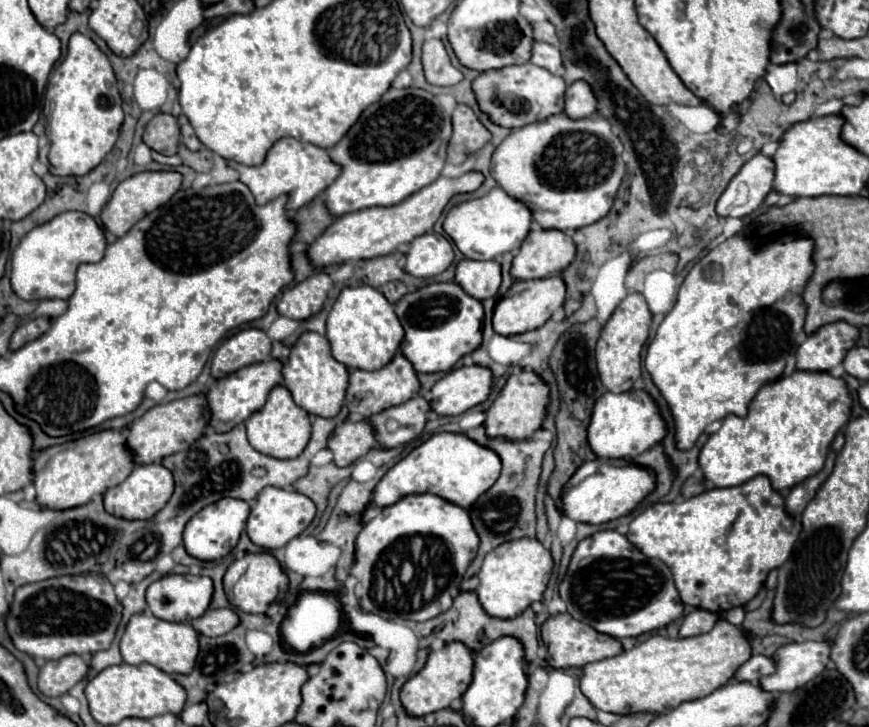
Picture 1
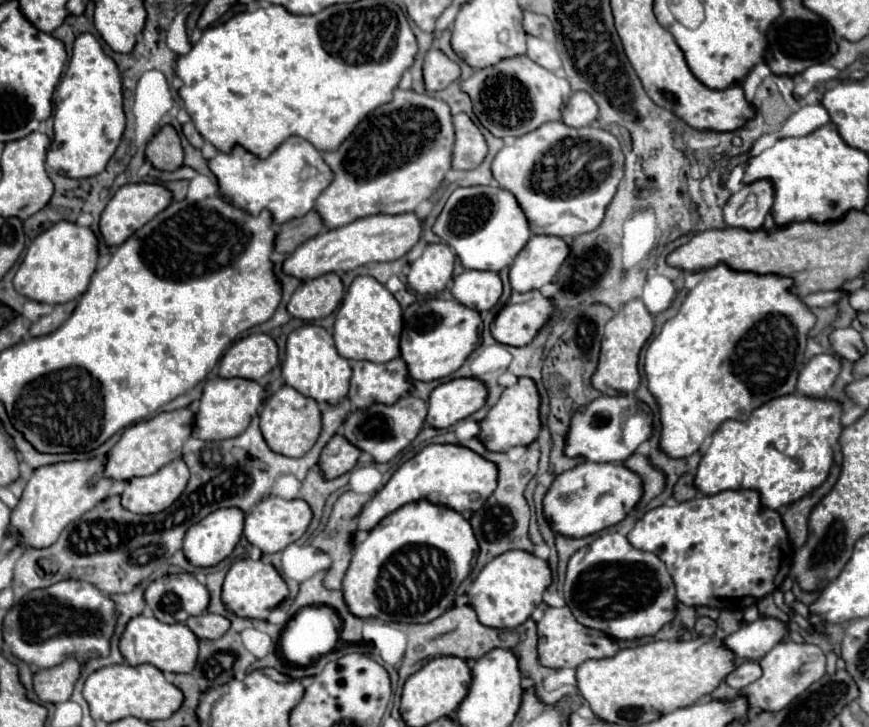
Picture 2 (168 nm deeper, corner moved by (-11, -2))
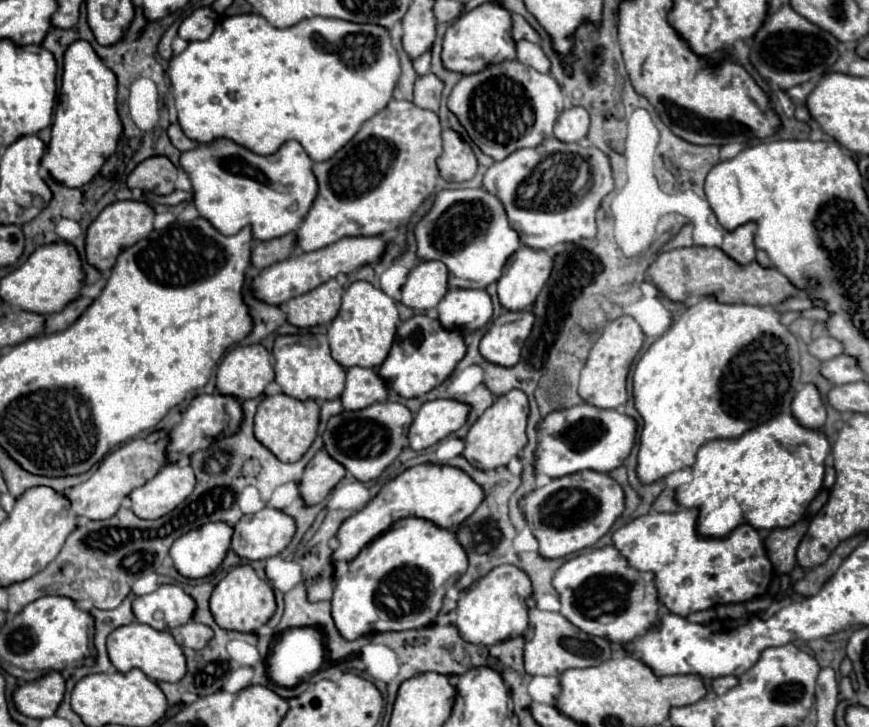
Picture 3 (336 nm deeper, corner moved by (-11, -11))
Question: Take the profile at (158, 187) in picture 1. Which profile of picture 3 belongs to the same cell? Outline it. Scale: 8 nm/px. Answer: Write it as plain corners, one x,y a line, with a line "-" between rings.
123,200
123,202
109,204
87,228
87,236
85,236
87,262
91,266
95,266
99,272
111,270
115,266
121,250
133,246
135,242
139,242
153,230
153,218
155,218
155,212
143,202

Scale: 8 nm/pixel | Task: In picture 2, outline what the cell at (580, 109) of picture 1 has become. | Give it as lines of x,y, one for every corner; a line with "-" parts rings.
575,91
563,107
563,123
571,127
593,125
597,121
597,115
599,107
595,105
595,99
583,91

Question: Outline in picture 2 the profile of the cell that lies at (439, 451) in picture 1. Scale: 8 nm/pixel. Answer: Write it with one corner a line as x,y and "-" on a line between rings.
427,445
413,459
405,461
387,481
387,485
363,507
359,515
359,529
375,527
383,517
403,507
405,503
427,499
437,505
447,505
459,513
477,511
497,487
499,469
479,453
461,445

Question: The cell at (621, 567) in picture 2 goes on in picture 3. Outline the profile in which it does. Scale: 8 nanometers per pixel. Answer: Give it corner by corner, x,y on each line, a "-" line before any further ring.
605,546
569,558
553,576
553,588
561,600
561,614
587,634
607,638
611,642
627,642
635,634
643,634
657,618
659,598
653,584
653,574
643,574
625,566
623,556
613,548

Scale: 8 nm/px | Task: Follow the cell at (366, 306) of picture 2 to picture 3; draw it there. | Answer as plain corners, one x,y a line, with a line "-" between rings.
353,282
343,294
343,304
335,320
327,328
327,338
333,358
343,366
361,366
361,368
379,368
387,358
391,344
395,340
399,324
399,312
395,302
379,288
369,282

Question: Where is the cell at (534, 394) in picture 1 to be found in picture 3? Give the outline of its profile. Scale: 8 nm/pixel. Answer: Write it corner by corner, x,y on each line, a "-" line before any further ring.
511,390
499,400
495,400
469,428
465,436
463,458
479,470
491,470
491,468
499,468
501,464
507,464
527,444
527,436
525,436
527,414
529,414
529,402
525,392
521,390

